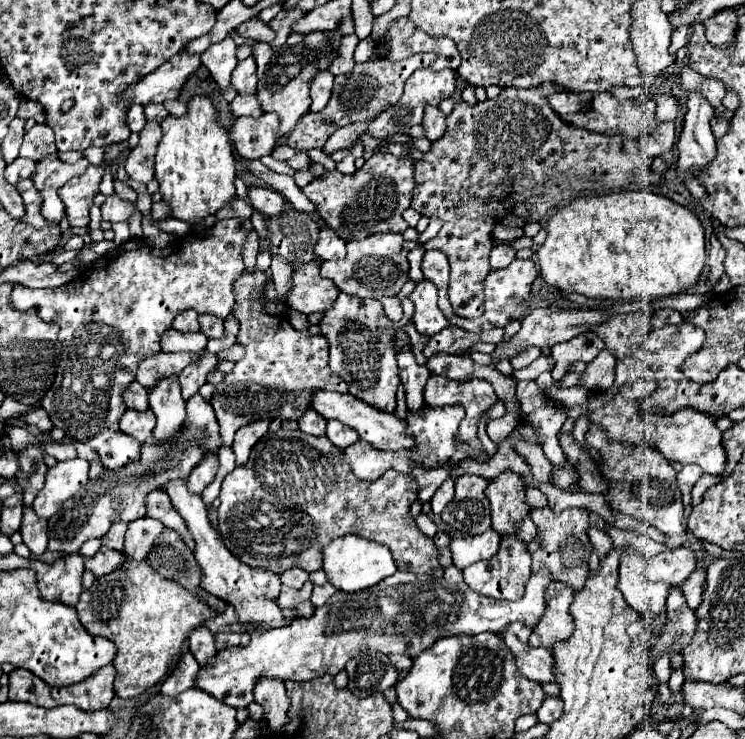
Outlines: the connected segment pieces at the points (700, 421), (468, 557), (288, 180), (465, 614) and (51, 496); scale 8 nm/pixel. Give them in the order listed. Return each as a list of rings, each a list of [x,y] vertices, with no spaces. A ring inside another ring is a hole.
[[[635,381],[631,385],[625,385],[611,403],[605,403],[603,395],[591,395],[589,403],[585,405],[591,413],[591,423],[603,425],[607,431],[607,437],[623,441],[625,445],[631,443],[651,443],[657,447],[667,461],[679,461],[683,465],[695,463],[699,465],[707,475],[723,475],[723,469],[727,465],[727,453],[721,443],[723,433],[717,429],[715,419],[699,413],[691,407],[685,407],[673,415],[653,415],[647,411],[647,395],[655,390],[653,381]]]
[[[487,529],[485,533],[467,539],[451,539],[453,565],[457,569],[465,569],[471,563],[491,559],[499,551],[499,543],[501,537],[495,529]]]
[[[243,161],[241,163],[245,169],[249,169],[251,173],[255,173],[261,181],[265,181],[271,189],[279,191],[297,211],[303,211],[307,215],[317,215],[317,205],[313,201],[309,201],[307,197],[303,197],[303,191],[295,185],[293,177],[289,175],[279,175],[271,169],[267,169],[261,161]]]
[[[543,567],[531,573],[521,599],[499,601],[473,591],[465,583],[451,585],[445,579],[433,581],[429,575],[425,579],[425,575],[397,571],[375,585],[375,589],[359,593],[335,591],[323,607],[317,607],[313,615],[303,617],[303,621],[295,619],[285,627],[261,633],[253,631],[249,645],[219,651],[215,655],[215,665],[199,671],[195,687],[237,709],[247,707],[253,701],[253,687],[263,675],[279,677],[283,681],[309,681],[325,673],[337,675],[345,669],[347,661],[365,649],[385,655],[409,655],[413,659],[429,649],[439,637],[479,635],[483,631],[501,633],[515,621],[535,627],[547,609],[545,591],[551,581],[551,573]]]
[[[81,457],[61,461],[47,471],[45,487],[33,501],[33,509],[39,517],[49,519],[59,507],[73,497],[81,487],[89,483],[89,463]]]

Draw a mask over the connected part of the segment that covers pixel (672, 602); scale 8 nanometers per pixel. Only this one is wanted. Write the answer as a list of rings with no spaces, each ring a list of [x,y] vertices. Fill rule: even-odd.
[[[671,587],[667,597],[667,619],[655,639],[651,655],[655,659],[663,657],[663,653],[675,655],[681,653],[693,639],[697,629],[697,615],[685,603],[685,597],[679,587]]]

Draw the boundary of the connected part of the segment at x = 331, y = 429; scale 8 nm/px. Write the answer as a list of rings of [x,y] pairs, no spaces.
[[[329,419],[327,421],[327,437],[333,445],[337,445],[339,449],[355,443],[359,439],[359,435],[355,433],[355,429],[349,429],[347,425],[335,421],[335,419]]]

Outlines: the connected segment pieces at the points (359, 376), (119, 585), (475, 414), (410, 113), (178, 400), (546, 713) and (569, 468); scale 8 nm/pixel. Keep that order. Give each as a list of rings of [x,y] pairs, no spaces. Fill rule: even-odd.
[[[345,291],[339,293],[331,309],[323,311],[323,319],[319,321],[321,335],[329,341],[331,371],[347,381],[347,389],[353,397],[383,411],[391,411],[397,405],[395,391],[399,385],[399,371],[393,347],[393,333],[397,327],[399,323],[385,315],[381,301],[351,297]]]
[[[127,557],[119,569],[95,579],[93,587],[81,593],[77,613],[91,635],[107,637],[117,645],[117,657],[113,661],[117,669],[115,695],[133,699],[165,679],[185,639],[193,629],[211,619],[215,609],[201,603],[177,581],[153,571],[147,559],[137,563]]]
[[[431,375],[425,391],[423,391],[425,403],[431,407],[443,407],[443,405],[463,405],[465,407],[465,419],[459,425],[459,439],[467,441],[469,445],[475,445],[475,451],[485,453],[485,448],[477,439],[477,423],[483,411],[487,411],[497,395],[489,381],[485,379],[473,379],[467,383],[451,381],[441,375]]]
[[[419,69],[415,71],[409,79],[407,79],[407,85],[405,85],[405,91],[403,91],[403,97],[391,107],[391,109],[385,109],[381,115],[377,115],[373,119],[373,123],[369,125],[369,131],[375,139],[387,139],[391,135],[397,135],[397,133],[407,133],[403,129],[409,129],[411,125],[417,125],[423,121],[423,109],[425,105],[439,105],[441,99],[445,97],[451,97],[451,93],[455,91],[455,71],[453,69],[443,69],[443,71],[433,71],[433,69]]]
[[[175,377],[161,379],[159,385],[149,389],[149,407],[157,417],[157,425],[153,429],[153,439],[157,443],[173,441],[175,435],[181,433],[183,423],[187,419],[179,381]]]
[[[545,697],[541,709],[537,711],[537,719],[541,723],[553,723],[563,715],[563,703],[561,699],[553,699],[553,697]]]
[[[567,461],[563,467],[555,467],[555,473],[553,473],[553,483],[557,485],[557,487],[561,487],[561,489],[569,489],[573,483],[577,483],[579,481],[579,477],[577,477],[577,473],[575,473],[575,469],[573,469],[573,465]]]

